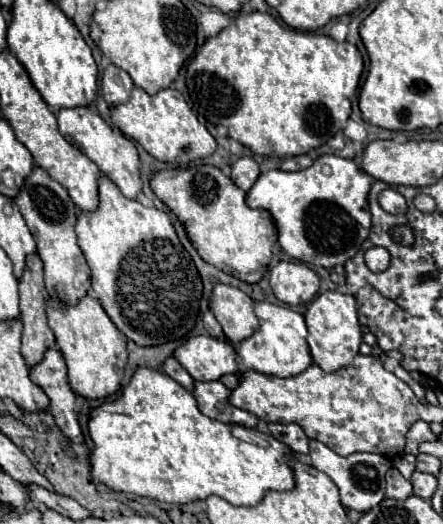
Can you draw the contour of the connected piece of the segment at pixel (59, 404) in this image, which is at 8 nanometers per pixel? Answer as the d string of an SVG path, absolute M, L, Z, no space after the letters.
M49 347L45 351L45 357L31 367L31 381L47 393L51 401L49 411L65 437L83 443L83 433L75 413L75 393L67 383L67 367L63 353L55 347Z

